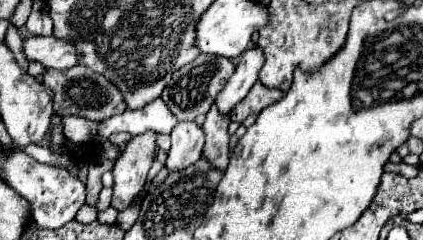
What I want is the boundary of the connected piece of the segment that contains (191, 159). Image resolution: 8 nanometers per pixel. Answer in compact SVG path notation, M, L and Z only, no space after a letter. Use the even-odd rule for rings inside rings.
M179 122L171 132L171 150L165 162L167 172L181 172L195 164L201 158L203 142L205 134L195 122Z

